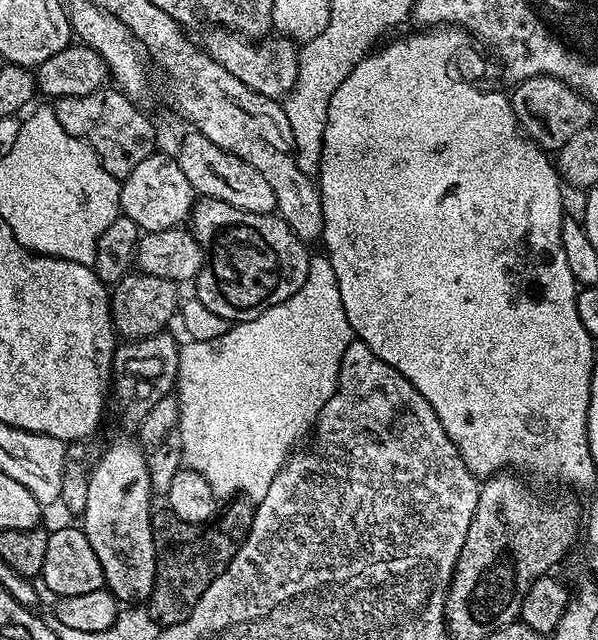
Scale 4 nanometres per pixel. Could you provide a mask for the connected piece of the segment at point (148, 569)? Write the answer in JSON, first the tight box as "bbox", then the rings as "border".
{"bbox":[82,441,156,604],"border":[[[135,441],[114,443],[100,463],[91,467],[89,504],[82,515],[82,529],[98,556],[98,564],[102,564],[105,587],[124,604],[147,603],[156,583],[152,498],[150,472]]]}

